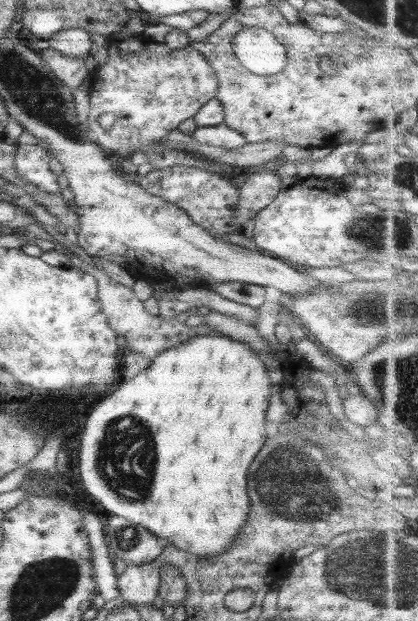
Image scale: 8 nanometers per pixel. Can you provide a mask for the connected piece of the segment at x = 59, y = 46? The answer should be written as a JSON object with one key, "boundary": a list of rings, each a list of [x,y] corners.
{"boundary":[[[67,27],[53,32],[46,40],[48,47],[73,59],[85,58],[89,54],[91,40],[88,31],[79,27]]]}

